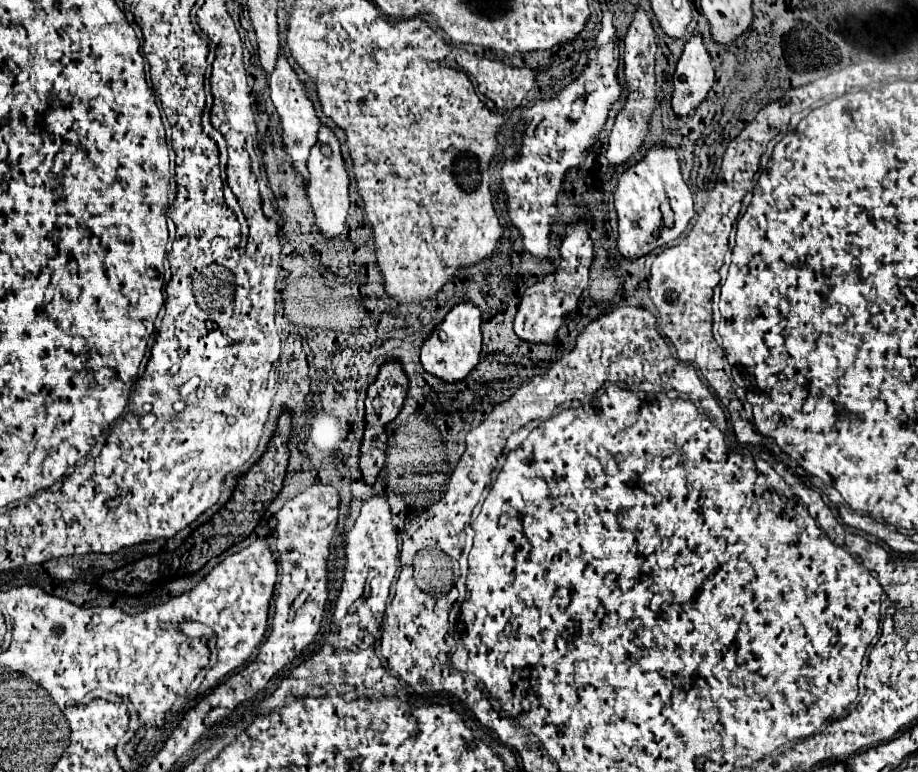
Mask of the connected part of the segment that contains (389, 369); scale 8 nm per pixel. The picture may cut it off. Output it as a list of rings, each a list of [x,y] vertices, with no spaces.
[[[398,359],[386,361],[376,381],[368,387],[366,395],[366,411],[396,411],[400,413],[402,403],[408,395],[408,377]]]

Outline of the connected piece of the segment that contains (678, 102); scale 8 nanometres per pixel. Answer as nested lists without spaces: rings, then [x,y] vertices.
[[[692,33],[686,39],[684,51],[678,59],[674,73],[672,107],[678,117],[688,115],[710,91],[714,83],[712,57],[702,41],[700,33]]]

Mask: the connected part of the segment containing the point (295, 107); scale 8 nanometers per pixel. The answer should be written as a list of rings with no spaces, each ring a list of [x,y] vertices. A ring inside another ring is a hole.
[[[280,53],[276,59],[276,67],[270,75],[270,95],[274,101],[274,107],[282,119],[282,141],[292,157],[292,165],[300,171],[304,183],[308,179],[308,169],[306,169],[306,159],[308,159],[308,151],[312,147],[312,143],[316,143],[316,131],[320,127],[320,119],[316,117],[314,105],[308,97],[308,89],[304,87],[304,83],[300,81],[300,77],[296,75],[296,71],[292,69],[292,65],[288,63],[286,55]]]

